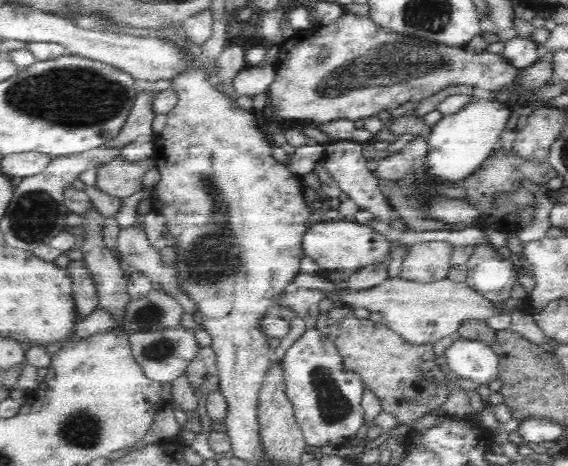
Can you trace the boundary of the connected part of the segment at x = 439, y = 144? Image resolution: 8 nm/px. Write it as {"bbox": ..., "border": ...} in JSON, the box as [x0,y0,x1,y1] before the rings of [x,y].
{"bbox":[424,98,513,185],"border":[[[473,98],[457,113],[443,116],[432,127],[428,138],[428,152],[424,158],[428,175],[458,185],[488,158],[493,148],[501,144],[503,131],[513,121],[513,113],[509,107],[495,99]]]}

